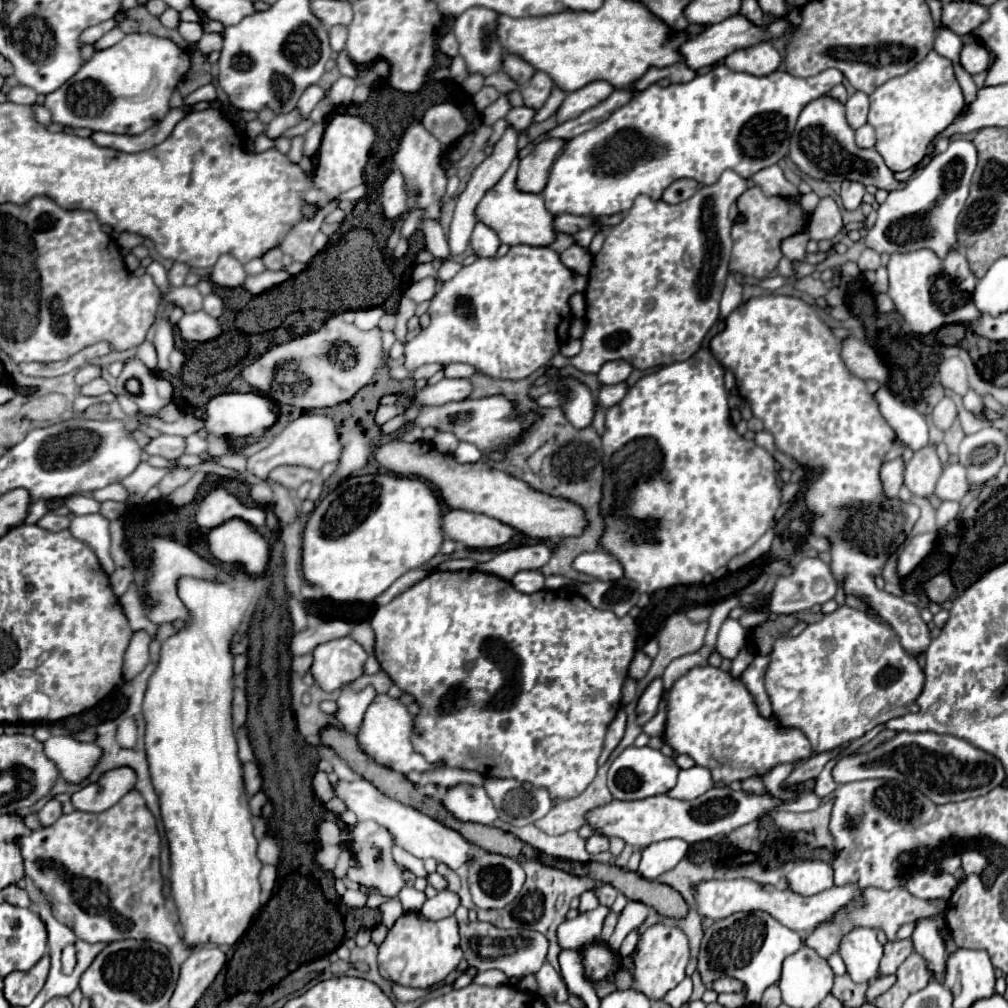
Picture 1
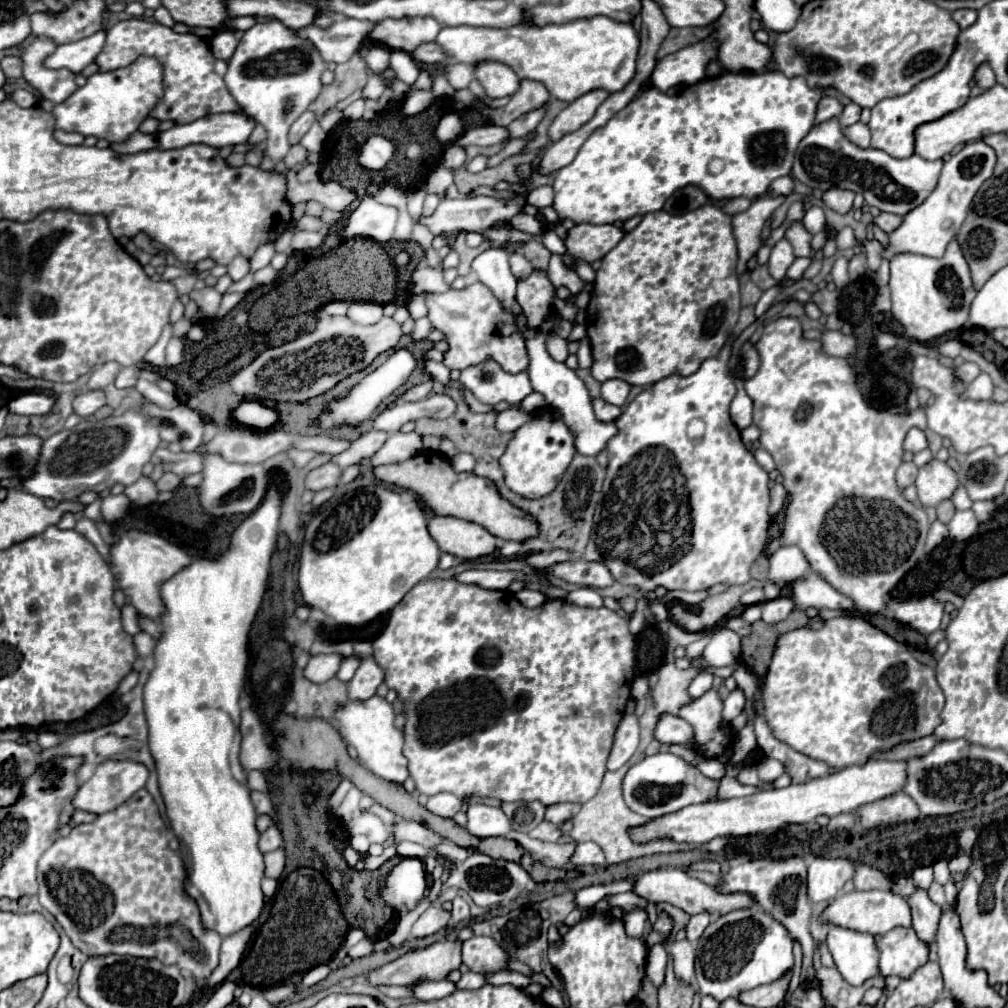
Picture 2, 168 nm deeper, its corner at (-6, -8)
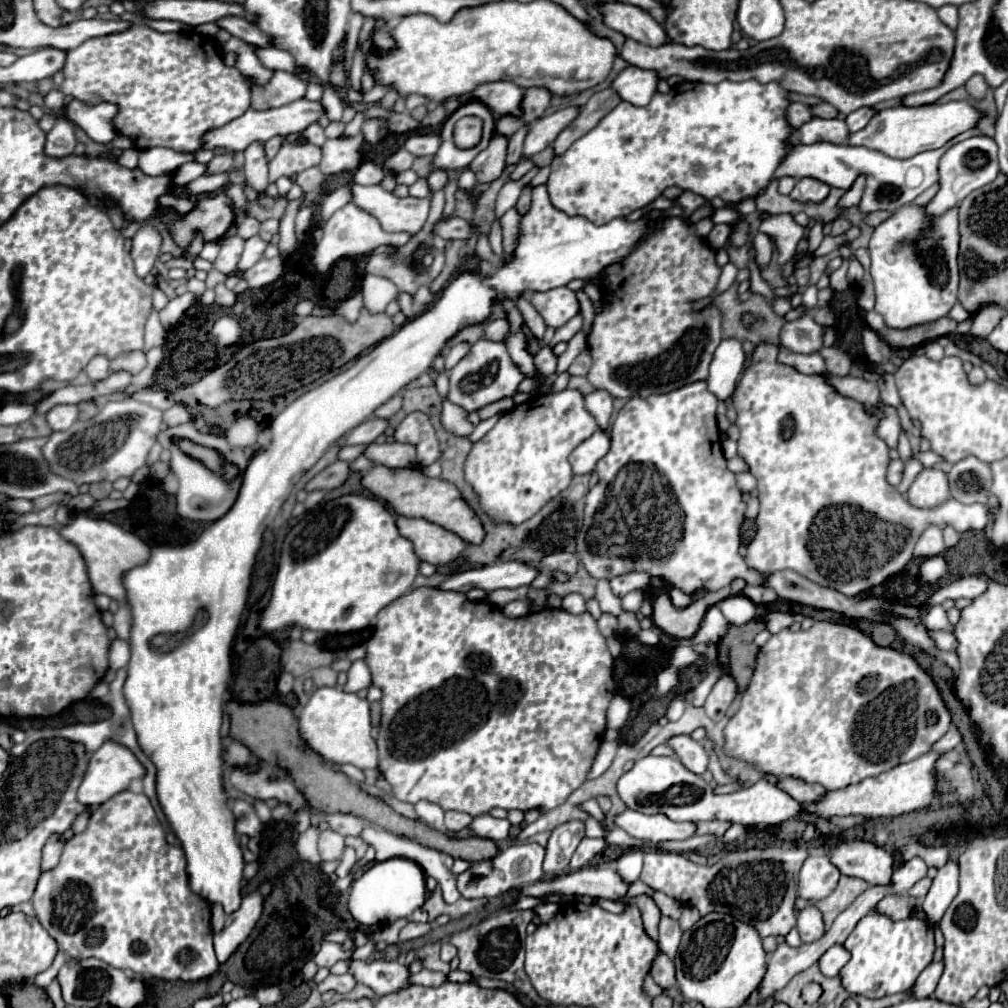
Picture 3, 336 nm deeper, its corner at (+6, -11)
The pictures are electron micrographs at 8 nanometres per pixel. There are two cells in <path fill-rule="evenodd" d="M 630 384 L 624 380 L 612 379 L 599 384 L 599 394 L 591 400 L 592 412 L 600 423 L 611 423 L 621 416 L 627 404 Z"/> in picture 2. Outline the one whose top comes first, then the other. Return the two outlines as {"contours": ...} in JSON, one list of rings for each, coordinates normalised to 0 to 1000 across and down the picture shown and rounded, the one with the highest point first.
{"contours":[[[[601,377],[601,379],[594,381],[593,393],[603,401],[619,405],[622,401],[622,392],[625,390],[625,387],[625,381],[622,381],[619,377]]],[[[593,392],[588,393],[586,401],[587,409],[590,411],[591,417],[595,417],[595,420],[606,420],[612,417],[618,408],[617,404],[603,401]]]]}

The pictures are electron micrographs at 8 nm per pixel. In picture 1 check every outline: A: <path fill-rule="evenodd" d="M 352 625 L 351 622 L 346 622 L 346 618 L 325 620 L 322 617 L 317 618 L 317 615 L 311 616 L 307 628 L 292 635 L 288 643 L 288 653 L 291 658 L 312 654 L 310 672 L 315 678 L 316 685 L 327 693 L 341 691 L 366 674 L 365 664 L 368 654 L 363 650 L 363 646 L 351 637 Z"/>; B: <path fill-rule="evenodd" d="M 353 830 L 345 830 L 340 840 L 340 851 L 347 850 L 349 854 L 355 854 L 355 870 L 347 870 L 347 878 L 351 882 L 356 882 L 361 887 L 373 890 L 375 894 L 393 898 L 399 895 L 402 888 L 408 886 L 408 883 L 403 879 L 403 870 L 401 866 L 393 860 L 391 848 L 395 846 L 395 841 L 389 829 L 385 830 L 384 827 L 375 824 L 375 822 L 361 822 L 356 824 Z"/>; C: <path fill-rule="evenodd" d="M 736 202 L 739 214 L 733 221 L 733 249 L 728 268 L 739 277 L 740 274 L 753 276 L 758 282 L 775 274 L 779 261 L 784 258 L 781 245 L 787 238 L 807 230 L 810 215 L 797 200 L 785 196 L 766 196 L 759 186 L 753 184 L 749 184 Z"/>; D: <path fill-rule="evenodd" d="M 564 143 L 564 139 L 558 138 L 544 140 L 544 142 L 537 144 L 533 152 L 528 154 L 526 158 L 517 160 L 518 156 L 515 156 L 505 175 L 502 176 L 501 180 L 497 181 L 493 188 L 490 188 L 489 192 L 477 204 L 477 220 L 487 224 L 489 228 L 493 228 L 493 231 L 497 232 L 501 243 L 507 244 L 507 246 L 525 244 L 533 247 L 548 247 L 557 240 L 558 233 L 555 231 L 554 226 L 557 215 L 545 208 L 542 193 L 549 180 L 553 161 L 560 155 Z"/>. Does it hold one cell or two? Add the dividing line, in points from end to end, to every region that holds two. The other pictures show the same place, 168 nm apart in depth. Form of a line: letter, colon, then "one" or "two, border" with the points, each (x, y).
A: two, border (349, 635), (323, 641), (312, 650), (312, 653)
B: one
C: one
D: two, border (520, 160), (517, 165), (514, 184), (521, 191), (541, 194)

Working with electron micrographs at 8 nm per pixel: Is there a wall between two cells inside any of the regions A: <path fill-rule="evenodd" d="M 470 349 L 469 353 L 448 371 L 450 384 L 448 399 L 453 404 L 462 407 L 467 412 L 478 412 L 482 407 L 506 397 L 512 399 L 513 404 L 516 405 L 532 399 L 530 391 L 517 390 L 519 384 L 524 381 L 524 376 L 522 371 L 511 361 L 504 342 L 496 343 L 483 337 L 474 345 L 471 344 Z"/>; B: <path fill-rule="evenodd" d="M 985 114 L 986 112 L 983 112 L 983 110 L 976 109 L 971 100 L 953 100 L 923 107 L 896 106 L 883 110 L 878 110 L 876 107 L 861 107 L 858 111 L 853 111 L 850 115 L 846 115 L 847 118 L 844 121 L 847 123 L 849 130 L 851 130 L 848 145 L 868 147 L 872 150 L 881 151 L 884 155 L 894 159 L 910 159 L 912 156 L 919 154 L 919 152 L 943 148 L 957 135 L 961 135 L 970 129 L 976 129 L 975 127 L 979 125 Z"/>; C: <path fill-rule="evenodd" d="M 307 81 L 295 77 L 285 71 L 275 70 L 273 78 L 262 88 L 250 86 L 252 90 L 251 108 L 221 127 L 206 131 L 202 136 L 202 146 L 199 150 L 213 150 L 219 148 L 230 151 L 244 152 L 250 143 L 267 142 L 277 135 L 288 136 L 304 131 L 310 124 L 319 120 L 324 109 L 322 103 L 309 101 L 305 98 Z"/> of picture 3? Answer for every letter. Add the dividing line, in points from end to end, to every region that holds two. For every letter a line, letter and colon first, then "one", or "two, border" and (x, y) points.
A: one
B: two, border (879, 112), (863, 128), (851, 134)
C: two, border (304, 98), (297, 98), (277, 107), (266, 109), (251, 108)

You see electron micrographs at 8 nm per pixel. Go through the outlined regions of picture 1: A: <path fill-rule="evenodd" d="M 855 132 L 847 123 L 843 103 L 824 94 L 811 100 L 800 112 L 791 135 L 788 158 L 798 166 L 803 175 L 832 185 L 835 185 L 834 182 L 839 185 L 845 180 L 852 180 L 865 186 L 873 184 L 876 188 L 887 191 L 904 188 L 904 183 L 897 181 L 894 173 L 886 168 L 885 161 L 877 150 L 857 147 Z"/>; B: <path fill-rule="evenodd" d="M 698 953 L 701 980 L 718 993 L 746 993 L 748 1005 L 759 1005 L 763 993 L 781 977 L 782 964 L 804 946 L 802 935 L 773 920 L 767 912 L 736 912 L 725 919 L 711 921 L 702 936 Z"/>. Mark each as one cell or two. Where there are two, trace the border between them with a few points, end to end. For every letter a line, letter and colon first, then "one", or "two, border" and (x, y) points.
A: one
B: two, border (710, 986), (718, 976), (723, 974), (738, 979), (744, 985), (746, 992)

